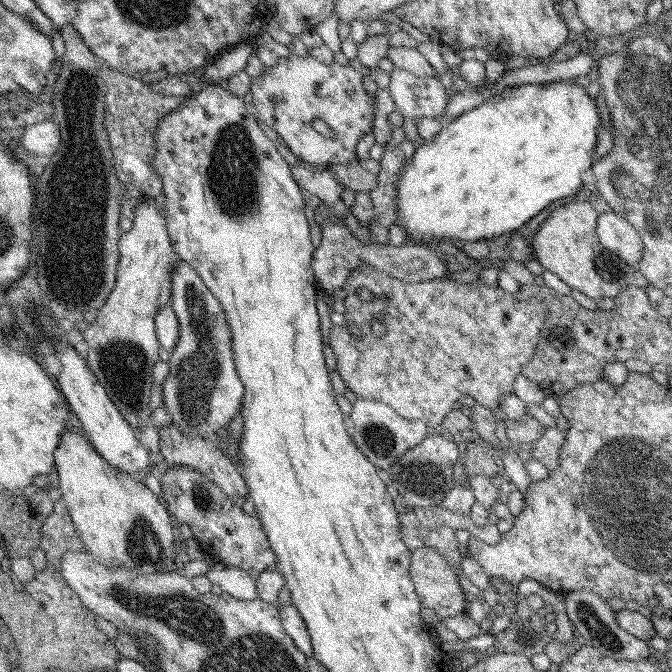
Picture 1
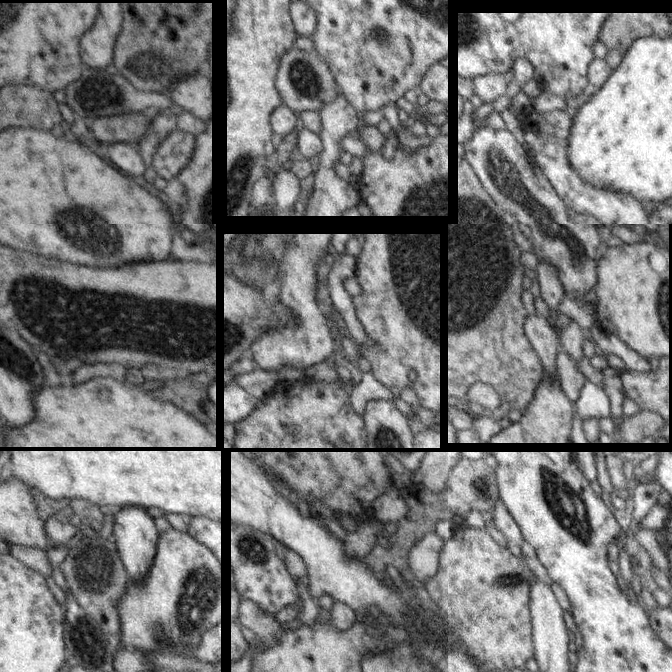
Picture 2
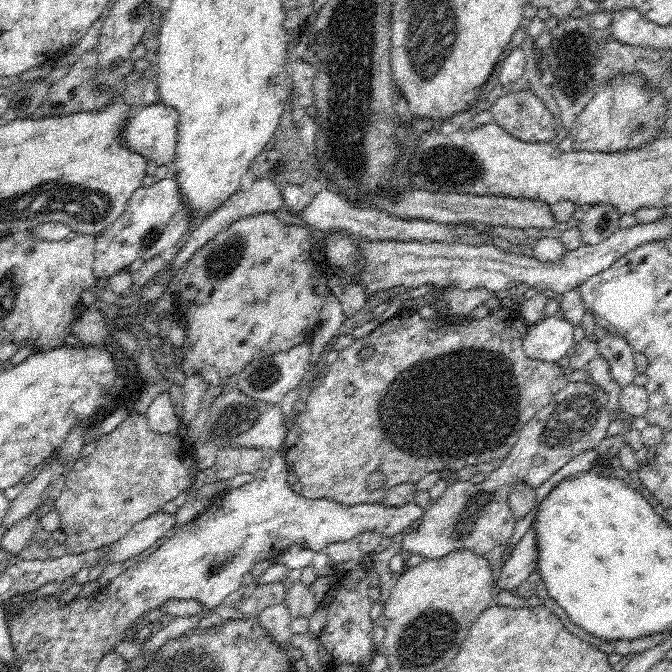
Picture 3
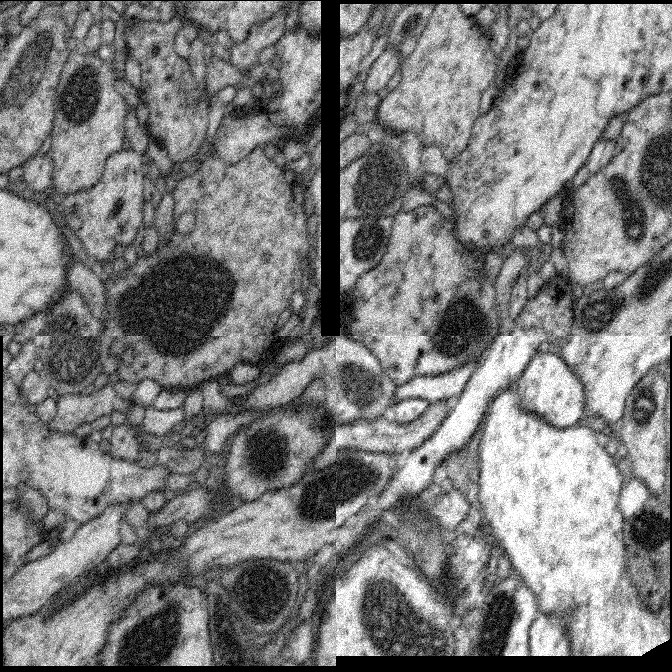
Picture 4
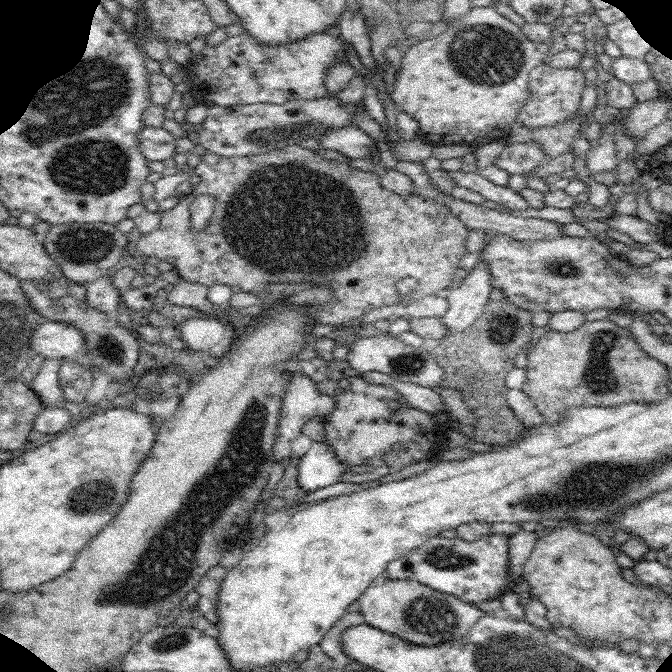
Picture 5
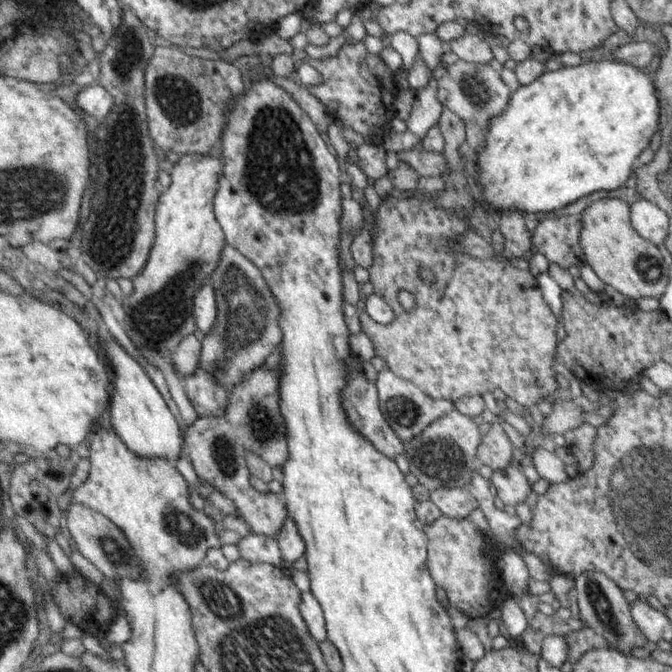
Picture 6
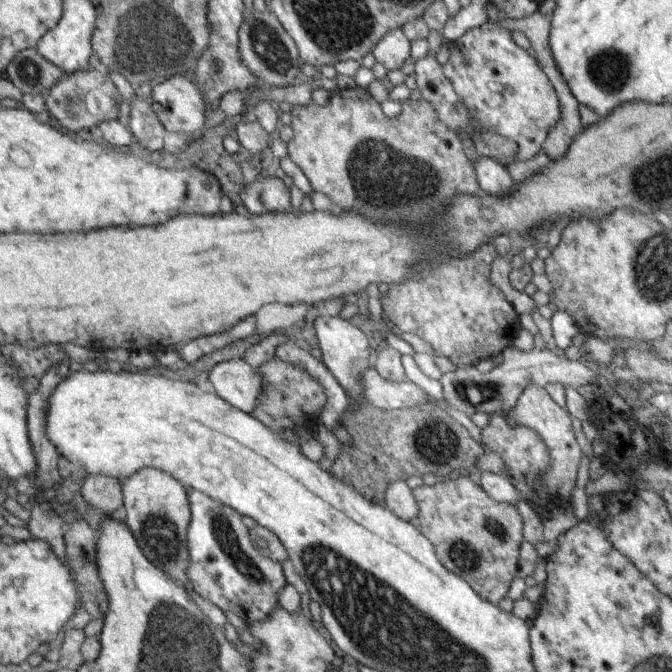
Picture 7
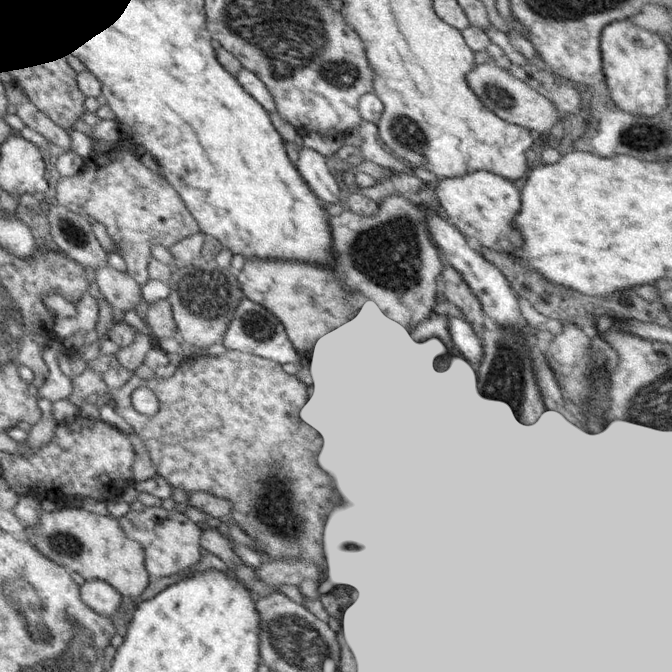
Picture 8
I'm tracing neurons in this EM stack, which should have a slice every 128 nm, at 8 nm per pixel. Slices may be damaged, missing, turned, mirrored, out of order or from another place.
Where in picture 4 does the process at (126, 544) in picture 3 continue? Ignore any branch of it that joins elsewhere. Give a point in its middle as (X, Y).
(379, 76)

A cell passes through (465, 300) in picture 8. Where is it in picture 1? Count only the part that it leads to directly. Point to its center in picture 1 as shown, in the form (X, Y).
(195, 453)

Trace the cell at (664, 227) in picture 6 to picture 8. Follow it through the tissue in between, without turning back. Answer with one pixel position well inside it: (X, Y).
(99, 595)

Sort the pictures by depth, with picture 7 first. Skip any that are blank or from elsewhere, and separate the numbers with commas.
7, 5, 2, 3, 4, 8, 6, 1

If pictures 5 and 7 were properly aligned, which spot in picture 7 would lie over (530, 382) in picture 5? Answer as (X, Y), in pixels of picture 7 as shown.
(418, 496)

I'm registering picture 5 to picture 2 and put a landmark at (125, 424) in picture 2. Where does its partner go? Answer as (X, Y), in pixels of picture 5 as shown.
(270, 583)

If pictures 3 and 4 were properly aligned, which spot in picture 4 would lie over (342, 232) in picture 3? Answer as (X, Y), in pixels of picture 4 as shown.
(360, 391)

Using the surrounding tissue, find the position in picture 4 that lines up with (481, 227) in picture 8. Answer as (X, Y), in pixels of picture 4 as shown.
(520, 403)

